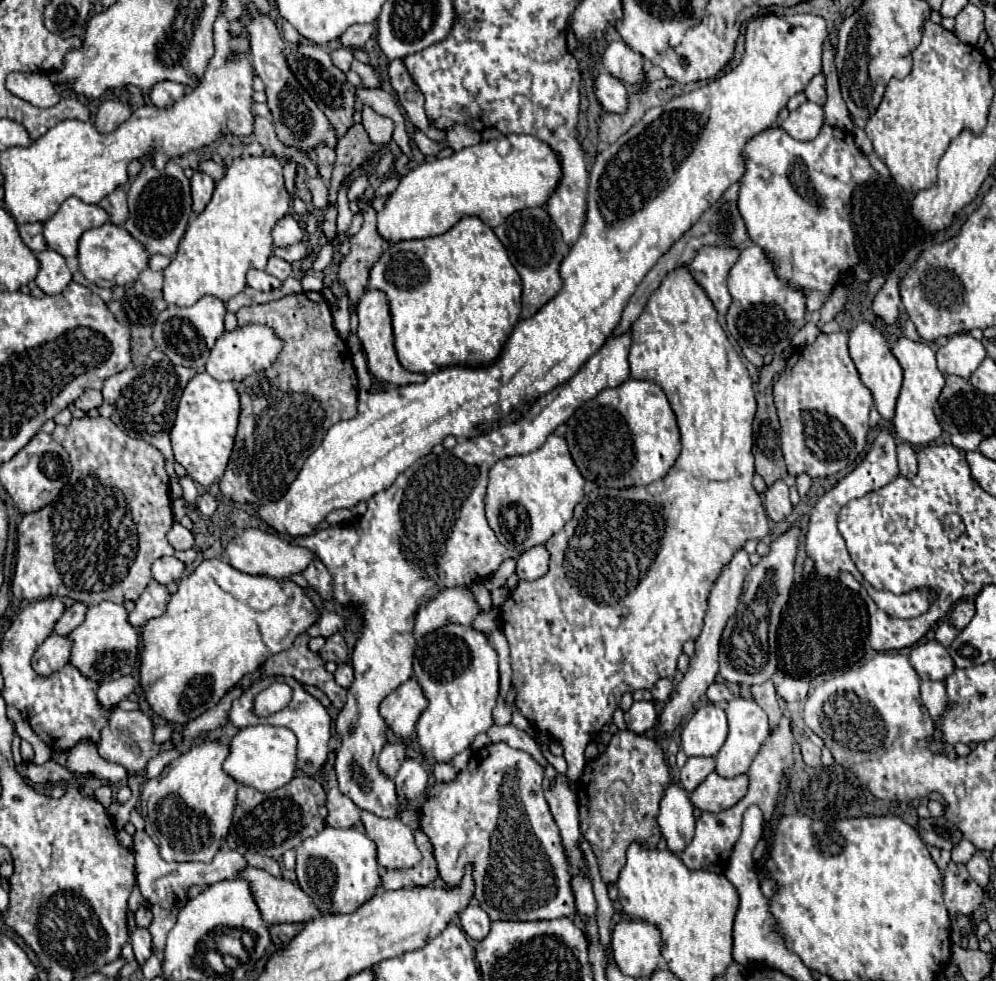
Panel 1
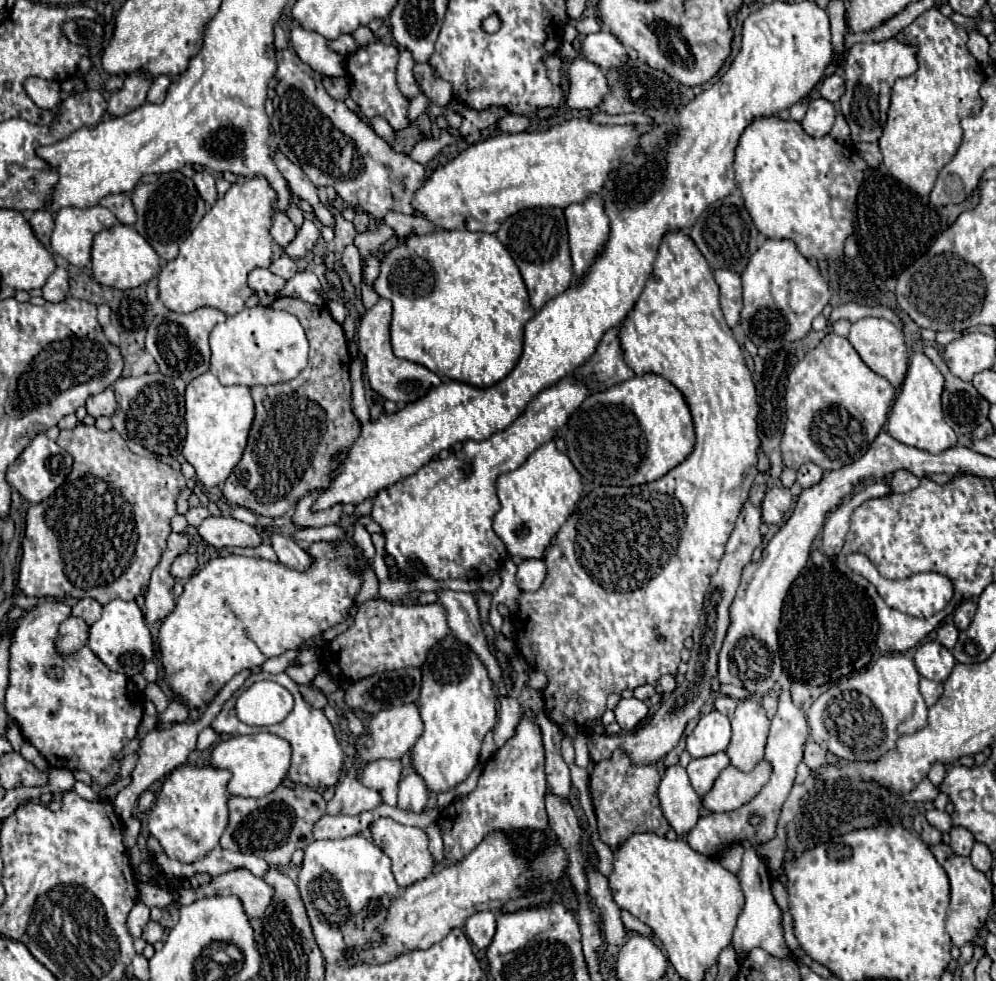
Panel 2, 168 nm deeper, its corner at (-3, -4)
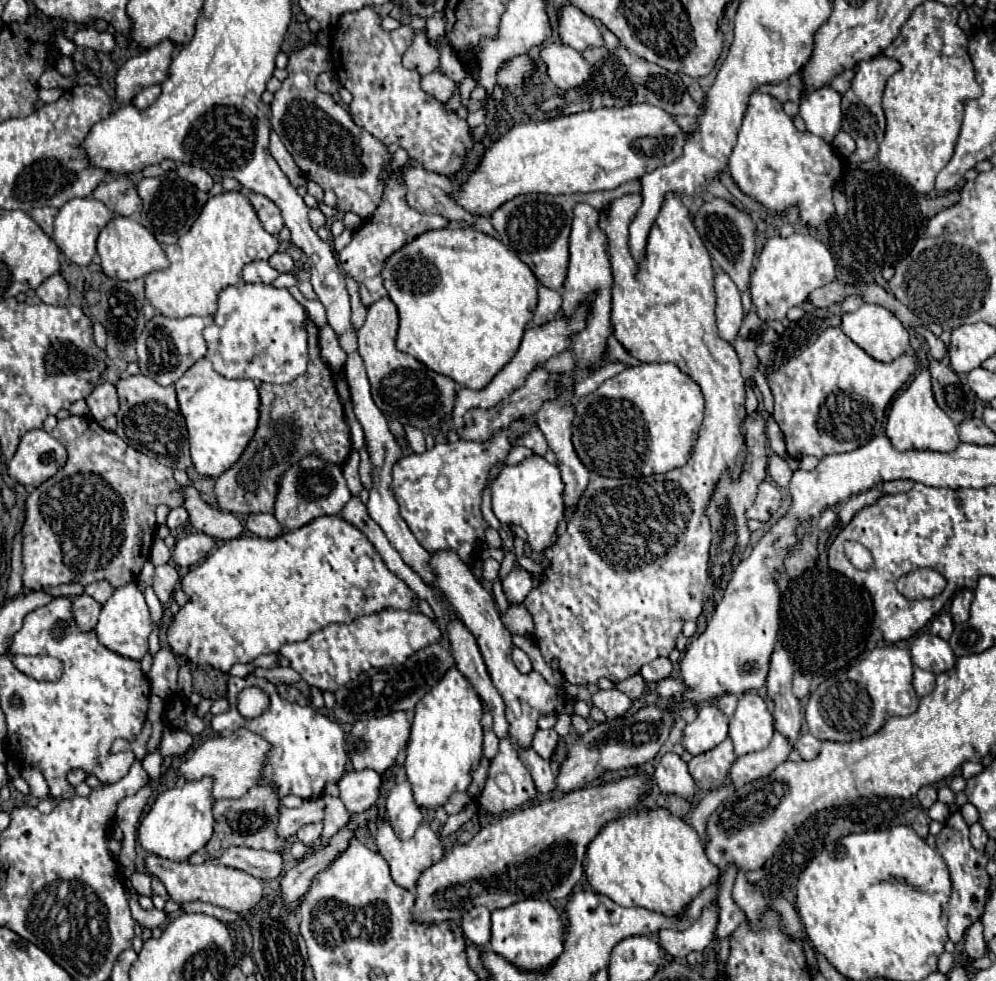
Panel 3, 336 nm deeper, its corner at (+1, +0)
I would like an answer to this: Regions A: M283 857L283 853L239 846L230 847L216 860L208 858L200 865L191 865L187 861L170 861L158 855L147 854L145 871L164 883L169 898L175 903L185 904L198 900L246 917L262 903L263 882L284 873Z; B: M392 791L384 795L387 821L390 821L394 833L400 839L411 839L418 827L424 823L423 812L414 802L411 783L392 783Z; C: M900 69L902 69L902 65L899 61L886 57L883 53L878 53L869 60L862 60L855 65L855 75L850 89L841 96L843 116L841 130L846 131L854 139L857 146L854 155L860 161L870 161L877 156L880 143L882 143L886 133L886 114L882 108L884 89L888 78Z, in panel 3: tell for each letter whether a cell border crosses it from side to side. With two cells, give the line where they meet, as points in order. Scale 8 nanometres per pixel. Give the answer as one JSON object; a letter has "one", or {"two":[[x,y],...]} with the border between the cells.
{"A":{"two":[[214,860],[220,864],[239,868],[263,881]]},"B":"one","C":"one"}

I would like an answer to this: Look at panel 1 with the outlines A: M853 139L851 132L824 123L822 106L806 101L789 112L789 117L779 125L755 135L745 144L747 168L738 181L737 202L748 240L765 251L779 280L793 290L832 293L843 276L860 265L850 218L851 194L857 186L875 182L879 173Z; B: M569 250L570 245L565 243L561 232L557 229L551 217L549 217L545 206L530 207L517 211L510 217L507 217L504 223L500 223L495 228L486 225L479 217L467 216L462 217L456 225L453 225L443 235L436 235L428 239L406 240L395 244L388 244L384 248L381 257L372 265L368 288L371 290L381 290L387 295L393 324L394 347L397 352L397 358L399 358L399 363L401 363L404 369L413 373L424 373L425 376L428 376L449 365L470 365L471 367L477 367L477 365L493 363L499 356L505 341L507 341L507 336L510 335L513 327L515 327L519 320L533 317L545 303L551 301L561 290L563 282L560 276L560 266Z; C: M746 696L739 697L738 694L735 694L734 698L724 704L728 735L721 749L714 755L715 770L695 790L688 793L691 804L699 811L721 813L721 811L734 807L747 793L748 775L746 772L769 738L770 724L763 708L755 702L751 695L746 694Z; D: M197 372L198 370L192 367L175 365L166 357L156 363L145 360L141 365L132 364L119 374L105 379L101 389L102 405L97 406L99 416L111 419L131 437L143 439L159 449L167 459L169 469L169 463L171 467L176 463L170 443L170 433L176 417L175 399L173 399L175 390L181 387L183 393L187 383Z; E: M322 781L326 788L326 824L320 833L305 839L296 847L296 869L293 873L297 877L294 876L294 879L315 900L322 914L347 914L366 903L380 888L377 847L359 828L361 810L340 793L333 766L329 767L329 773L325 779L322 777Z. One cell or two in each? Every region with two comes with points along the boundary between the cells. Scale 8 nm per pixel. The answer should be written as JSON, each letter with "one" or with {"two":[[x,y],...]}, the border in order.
{"A":{"two":[[824,123],[813,138],[804,141],[796,140],[778,125]]},"B":{"two":[[493,228],[494,235],[503,245],[511,264],[520,277],[520,319]]},"C":{"two":[[714,772],[716,771],[725,778],[745,774]]},"D":"one","E":{"two":[[326,824],[340,828],[358,827]]}}

